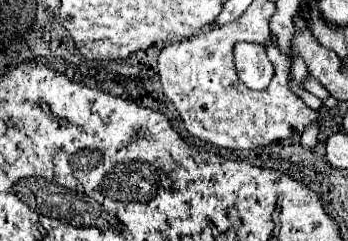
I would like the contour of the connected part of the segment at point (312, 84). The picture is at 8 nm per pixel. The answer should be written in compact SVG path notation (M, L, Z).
M311 75L307 76L307 81L305 81L304 87L313 95L319 97L321 101L325 101L325 99L331 97L329 92L315 78L311 77Z

